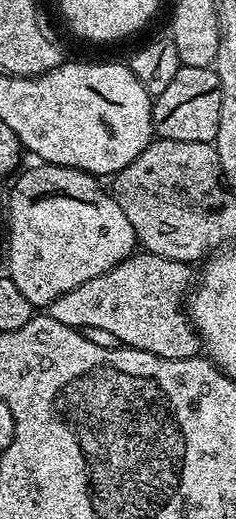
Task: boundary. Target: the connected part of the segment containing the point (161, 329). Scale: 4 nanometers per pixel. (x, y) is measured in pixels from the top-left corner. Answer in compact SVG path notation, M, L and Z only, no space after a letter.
M134 252L102 276L94 276L94 280L86 280L86 284L78 284L78 288L70 288L70 292L58 296L58 300L54 300L46 308L46 314L47 317L58 320L58 324L83 328L88 332L101 330L102 333L117 338L112 340L129 350L150 352L154 356L170 360L194 358L201 353L202 343L196 327L186 313L186 295L194 282L192 270L193 267L186 262L169 260L166 256L147 252Z

